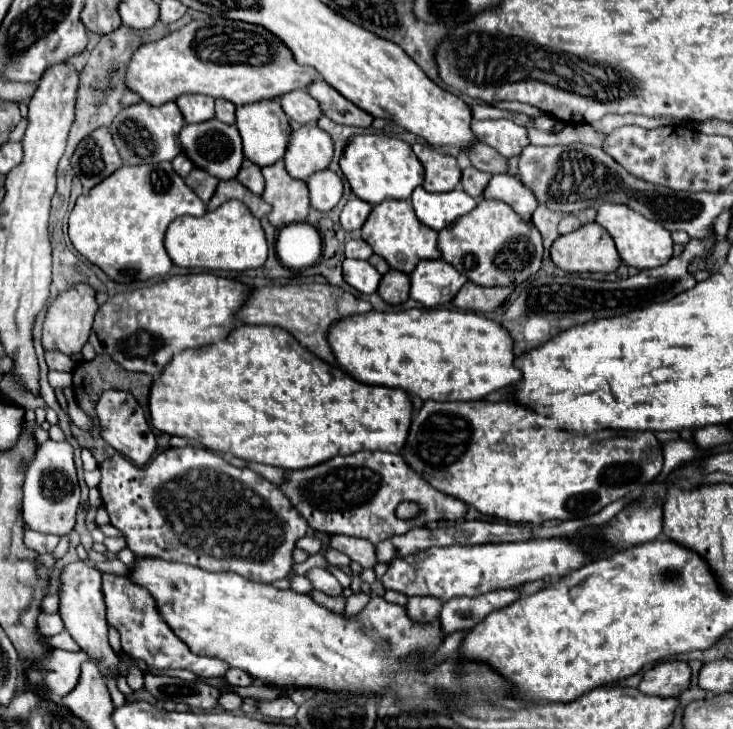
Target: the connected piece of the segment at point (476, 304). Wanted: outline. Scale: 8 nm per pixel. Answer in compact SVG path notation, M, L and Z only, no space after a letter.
M467 282L463 290L453 298L453 304L461 310L471 310L471 312L493 312L499 308L507 296L511 294L511 288L485 288L473 282Z

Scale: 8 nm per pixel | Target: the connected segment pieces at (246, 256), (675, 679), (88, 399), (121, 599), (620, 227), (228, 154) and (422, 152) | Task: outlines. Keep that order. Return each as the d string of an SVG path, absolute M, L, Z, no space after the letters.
M229 200L205 216L179 216L165 234L165 248L173 264L203 270L249 270L267 260L267 240L261 222L239 200Z
M659 662L643 674L639 690L649 696L677 698L683 690L689 688L691 670L687 662Z
M95 356L93 360L81 360L75 368L73 368L73 392L75 392L75 400L77 404L95 420L95 404L99 400L99 396L107 390L123 390L123 392L131 392L137 402L147 408L147 396L149 396L149 388L151 388L153 378L141 372L127 372L123 370L117 362L113 362L111 358L105 356Z
M103 574L103 596L107 604L107 622L119 632L121 648L135 660L143 660L147 666L155 668L187 668L199 674L201 678L223 678L229 670L227 662L219 658L199 656L189 650L185 642L181 642L173 630L163 622L159 610L151 594L129 582L127 576Z
M603 202L597 208L595 222L599 226L603 226L611 234L611 238L615 240L615 246L619 250L621 260L625 264L629 264L629 266L635 266L635 268L641 268L641 270L663 266L671 258L671 254L673 254L671 232L665 230L663 226L659 226L657 222L651 222L651 220L643 218L641 214L637 214L629 206L613 204L613 202Z
M217 118L201 122L197 126L187 124L181 130L181 146L197 168L207 170L211 176L215 176L219 180L235 178L241 164L243 164L243 150L241 150L241 138L239 138L237 128L229 126L229 124L223 124Z
M415 144L413 152L425 168L423 188L427 192L449 192L459 186L461 170L457 166L455 156L441 154L439 150L429 148L427 144Z

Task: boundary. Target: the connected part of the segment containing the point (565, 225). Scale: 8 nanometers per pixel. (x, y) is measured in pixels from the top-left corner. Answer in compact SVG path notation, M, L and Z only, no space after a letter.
M569 214L569 216L565 216L565 218L559 222L559 234L569 234L569 232L577 230L581 224L583 224L583 222L581 222L577 216Z

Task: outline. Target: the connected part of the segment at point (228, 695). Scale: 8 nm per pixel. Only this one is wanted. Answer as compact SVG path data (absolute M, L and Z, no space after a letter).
M221 692L217 708L225 710L225 712L239 712L241 702L243 702L243 700L241 700L241 696L237 696L235 692Z

